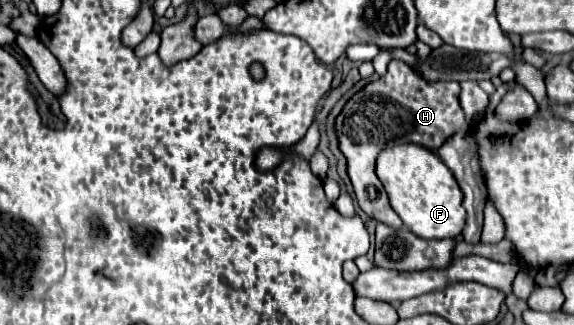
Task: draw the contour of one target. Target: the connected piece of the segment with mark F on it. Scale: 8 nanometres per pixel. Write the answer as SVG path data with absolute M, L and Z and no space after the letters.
M412 144L392 146L382 150L376 162L376 172L388 192L392 208L402 218L404 226L408 226L416 236L426 240L442 240L462 234L466 224L466 210L462 206L464 194L454 174L438 154Z

